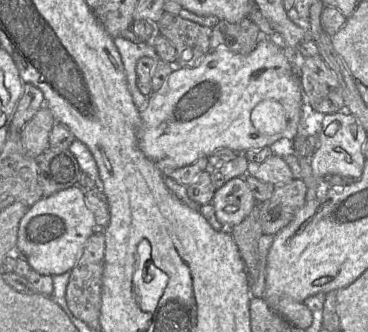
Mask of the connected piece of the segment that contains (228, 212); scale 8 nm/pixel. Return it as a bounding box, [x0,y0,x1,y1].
[212,177,256,228]

